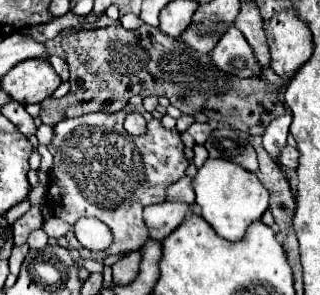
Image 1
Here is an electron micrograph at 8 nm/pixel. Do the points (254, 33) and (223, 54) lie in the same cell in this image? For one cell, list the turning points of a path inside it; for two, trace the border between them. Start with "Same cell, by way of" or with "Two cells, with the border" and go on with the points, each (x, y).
Two cells, with the border (234, 25), (247, 39), (260, 69), (262, 69)

